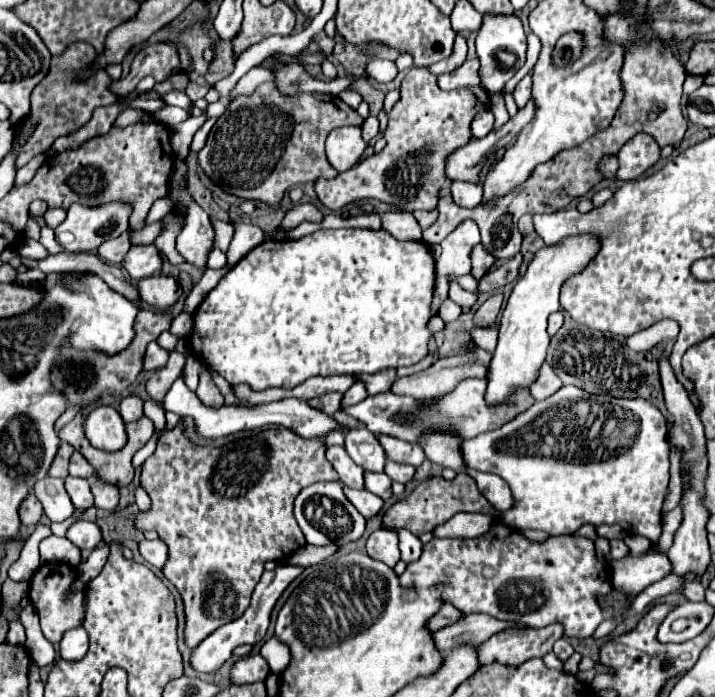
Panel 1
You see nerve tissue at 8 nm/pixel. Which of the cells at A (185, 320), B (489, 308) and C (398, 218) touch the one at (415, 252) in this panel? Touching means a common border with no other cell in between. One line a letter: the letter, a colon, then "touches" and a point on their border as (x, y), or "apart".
A: touches (194, 325)
B: apart
C: touches (398, 239)

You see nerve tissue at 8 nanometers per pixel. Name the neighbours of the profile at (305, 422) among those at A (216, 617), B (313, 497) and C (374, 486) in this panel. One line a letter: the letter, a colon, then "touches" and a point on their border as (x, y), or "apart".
A: touches (294, 432)
B: apart
C: apart

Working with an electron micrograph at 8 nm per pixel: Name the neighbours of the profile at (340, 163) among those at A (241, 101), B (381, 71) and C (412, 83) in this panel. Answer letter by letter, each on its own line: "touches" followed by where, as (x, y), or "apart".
A: touches (325, 145)
B: apart
C: touches (350, 168)

